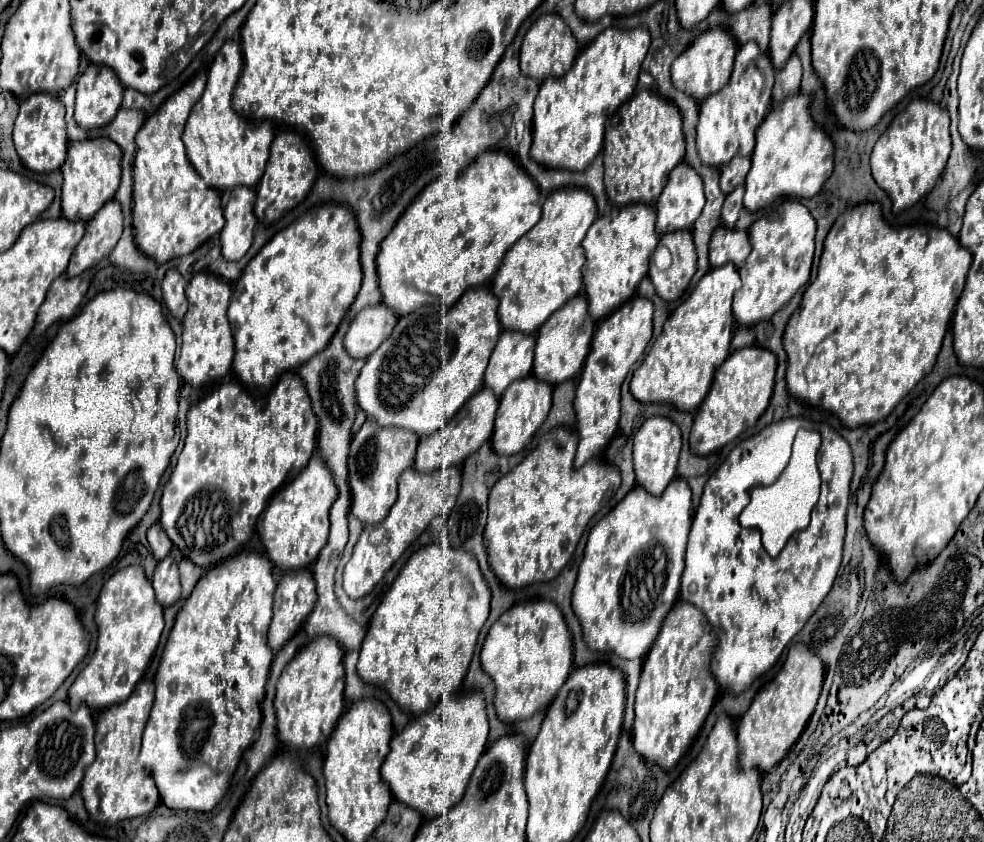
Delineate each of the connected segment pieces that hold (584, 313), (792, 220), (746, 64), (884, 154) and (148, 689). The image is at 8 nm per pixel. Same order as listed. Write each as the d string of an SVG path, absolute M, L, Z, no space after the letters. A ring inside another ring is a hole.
M574 296L560 310L556 310L546 324L538 330L536 338L536 354L534 354L534 374L536 378L544 378L544 382L560 384L576 374L580 374L584 360L590 350L590 342L594 336L596 322L588 314L586 296Z
M784 201L774 212L758 218L748 234L752 252L746 258L746 264L738 270L742 286L736 290L732 302L736 322L742 326L754 326L760 320L768 320L808 282L814 258L816 222L804 204Z
M746 42L736 54L736 64L728 86L718 90L700 102L700 122L698 122L698 154L708 166L722 166L734 156L750 156L754 148L754 132L764 120L772 104L774 86L774 66L766 54L760 52L756 42Z
M912 100L876 142L870 164L876 184L888 192L892 210L900 212L916 204L932 190L950 156L950 114L948 108L932 100Z
M142 680L126 702L106 708L96 720L96 760L90 768L86 768L80 794L90 818L100 824L112 826L126 818L144 816L160 804L160 796L152 776L138 762L140 740L148 722L150 708L154 704L154 692L154 682Z

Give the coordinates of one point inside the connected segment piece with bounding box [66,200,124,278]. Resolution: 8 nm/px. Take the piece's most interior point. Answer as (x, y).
(103, 231)

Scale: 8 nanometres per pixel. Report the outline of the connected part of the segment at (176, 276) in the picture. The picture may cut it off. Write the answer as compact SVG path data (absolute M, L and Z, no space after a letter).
M168 270L162 280L162 298L166 308L172 316L182 318L188 310L188 298L186 298L186 280L178 270Z

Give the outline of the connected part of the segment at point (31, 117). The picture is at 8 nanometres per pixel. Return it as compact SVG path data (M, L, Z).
M36 92L20 102L20 114L14 122L14 146L26 168L34 172L52 172L64 164L68 150L64 104L46 92Z

